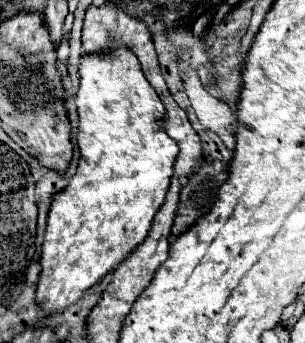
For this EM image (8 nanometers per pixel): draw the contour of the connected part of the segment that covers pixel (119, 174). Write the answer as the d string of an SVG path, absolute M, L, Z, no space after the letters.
M117 44L109 54L101 54L101 56L83 56L81 64L79 64L79 90L75 94L75 102L77 102L78 112L78 131L77 146L81 156L79 156L77 172L75 176L69 180L67 188L53 194L51 198L51 210L49 210L49 218L47 218L47 230L45 230L45 242L43 242L43 254L41 254L41 276L39 276L39 284L37 284L37 304L39 308L49 316L53 312L61 312L65 308L69 308L71 304L75 304L77 300L83 298L83 294L87 294L105 274L109 274L111 270L115 270L119 266L119 262L123 262L149 234L151 226L153 226L153 218L157 214L157 210L161 208L163 200L165 200L165 192L169 188L171 176L173 176L173 162L177 158L177 144L175 140L171 140L157 124L157 120L165 114L165 108L157 96L157 92L151 88L151 84L145 80L137 58L131 54L131 50L127 50L127 46Z

